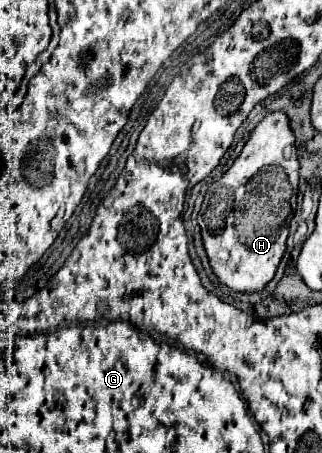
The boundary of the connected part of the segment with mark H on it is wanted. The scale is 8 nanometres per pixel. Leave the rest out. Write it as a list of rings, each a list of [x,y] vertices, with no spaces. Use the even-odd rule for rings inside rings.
[[[278,110],[254,128],[234,164],[204,194],[198,212],[202,242],[214,274],[228,288],[254,292],[272,280],[286,250],[292,202],[298,194],[298,170],[294,132],[288,116]]]

